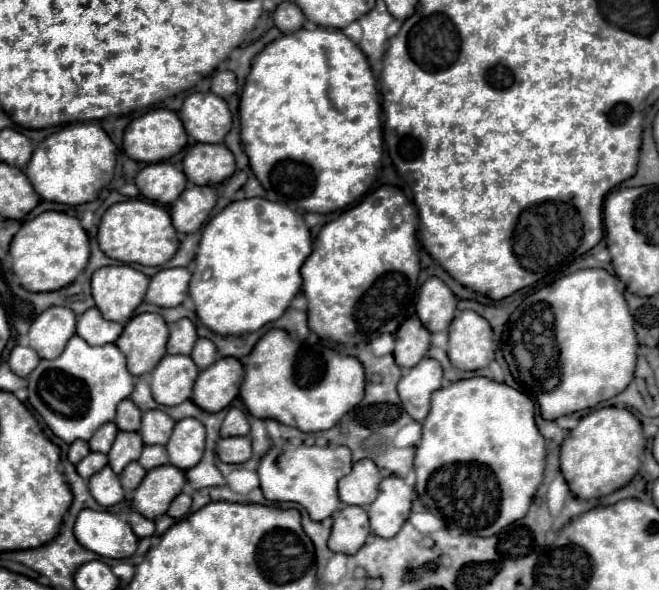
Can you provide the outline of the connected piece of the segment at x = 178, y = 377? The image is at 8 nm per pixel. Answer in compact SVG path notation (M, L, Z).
M164 355L152 371L152 395L160 405L180 405L192 395L198 367L188 355Z

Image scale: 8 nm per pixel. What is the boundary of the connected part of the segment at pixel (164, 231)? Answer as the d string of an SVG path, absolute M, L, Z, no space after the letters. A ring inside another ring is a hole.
M130 199L124 203L112 205L102 215L102 221L98 227L98 245L108 257L118 259L122 263L160 267L176 253L180 239L176 229L172 227L170 213L166 207L144 199Z

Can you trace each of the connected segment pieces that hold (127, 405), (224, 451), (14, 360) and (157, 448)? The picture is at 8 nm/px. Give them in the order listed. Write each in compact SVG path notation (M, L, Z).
M124 399L118 407L118 413L116 413L118 429L120 431L138 431L140 419L142 419L142 411L130 399Z
M228 437L220 439L216 445L216 453L224 463L244 463L252 457L250 437Z
M16 345L8 357L8 365L10 365L12 373L16 373L18 377L28 377L32 373L32 369L38 365L38 361L40 361L40 357L36 355L36 351L26 345Z
M150 445L150 447L144 447L138 463L150 471L154 467L160 467L160 465L166 465L168 463L168 453L166 453L166 447L164 445Z

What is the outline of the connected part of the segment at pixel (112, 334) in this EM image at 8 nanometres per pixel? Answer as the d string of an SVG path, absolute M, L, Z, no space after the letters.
M96 307L88 309L84 315L78 317L76 335L82 337L88 345L106 345L114 343L122 331L120 323L106 321Z

